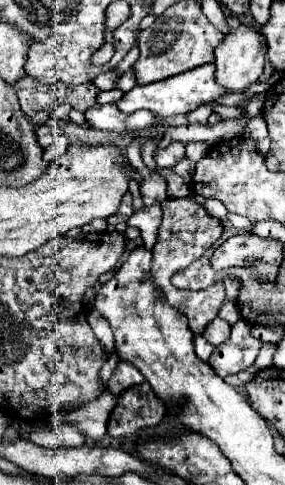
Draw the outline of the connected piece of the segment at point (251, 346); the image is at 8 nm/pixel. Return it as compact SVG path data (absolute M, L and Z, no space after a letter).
M239 320L233 328L231 328L231 336L229 340L225 340L223 344L219 344L211 358L209 358L209 366L221 376L229 376L229 374L237 374L241 370L247 370L249 366L253 366L255 358L259 356L259 350L263 346L263 342L255 340L249 334L251 326L245 324L245 320Z

